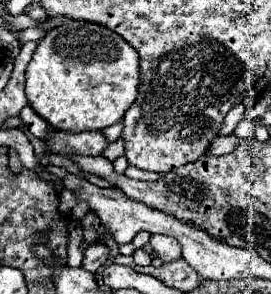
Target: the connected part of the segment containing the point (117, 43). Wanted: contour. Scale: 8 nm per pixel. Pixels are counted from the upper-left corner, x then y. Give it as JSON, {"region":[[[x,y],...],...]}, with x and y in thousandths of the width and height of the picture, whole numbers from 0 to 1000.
{"region":[[[247,65],[144,139],[92,255],[114,371],[196,439],[255,452],[380,446],[446,412],[506,337],[513,180],[395,92]]]}

